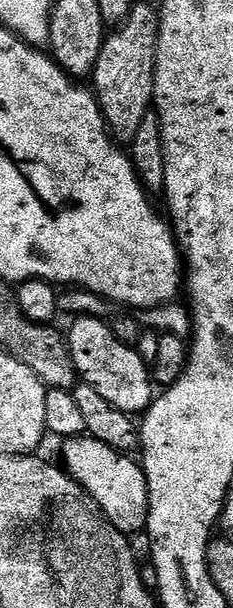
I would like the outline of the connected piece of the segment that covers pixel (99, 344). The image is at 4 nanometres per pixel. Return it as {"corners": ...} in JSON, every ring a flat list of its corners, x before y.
{"corners":[[78,317,73,320,74,328,68,332,71,357,77,374,94,386,96,393,104,397,116,409,127,413,145,412,152,402,152,371,139,357,135,348,125,347,110,332,103,320]]}

